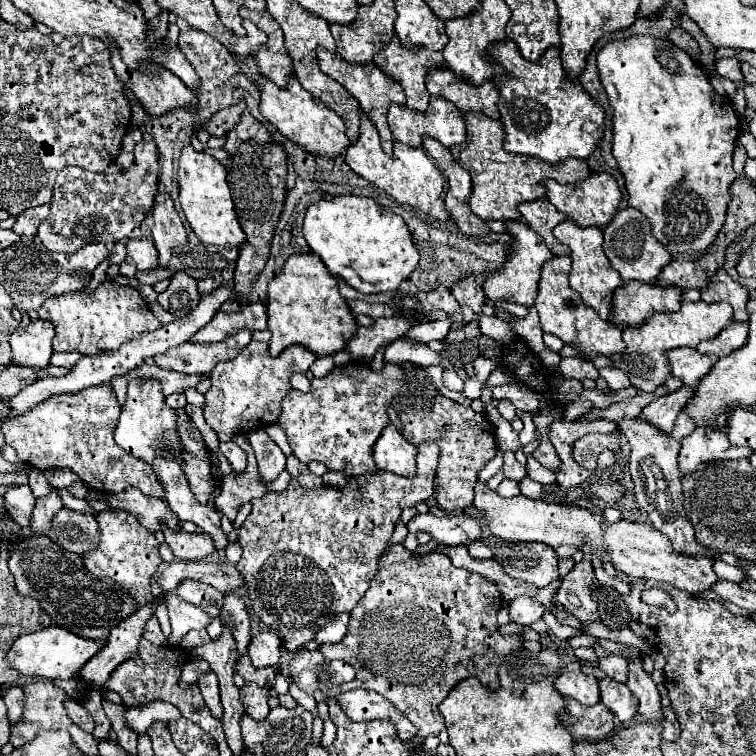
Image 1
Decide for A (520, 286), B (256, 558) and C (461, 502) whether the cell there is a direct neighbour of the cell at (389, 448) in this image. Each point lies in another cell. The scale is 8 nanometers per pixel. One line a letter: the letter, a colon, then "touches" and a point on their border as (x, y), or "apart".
A: apart
B: touches (401, 475)
C: touches (408, 440)

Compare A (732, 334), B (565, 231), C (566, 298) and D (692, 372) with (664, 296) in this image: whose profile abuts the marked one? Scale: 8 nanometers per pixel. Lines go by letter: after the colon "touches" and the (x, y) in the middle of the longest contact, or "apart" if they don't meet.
A: apart
B: touches (611, 302)
C: touches (616, 325)
D: apart

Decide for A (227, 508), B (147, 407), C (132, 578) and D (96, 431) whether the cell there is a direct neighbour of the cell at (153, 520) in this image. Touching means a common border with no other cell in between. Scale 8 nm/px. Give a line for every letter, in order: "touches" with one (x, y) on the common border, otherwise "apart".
A: apart
B: touches (171, 510)
C: touches (135, 516)
D: touches (138, 489)

